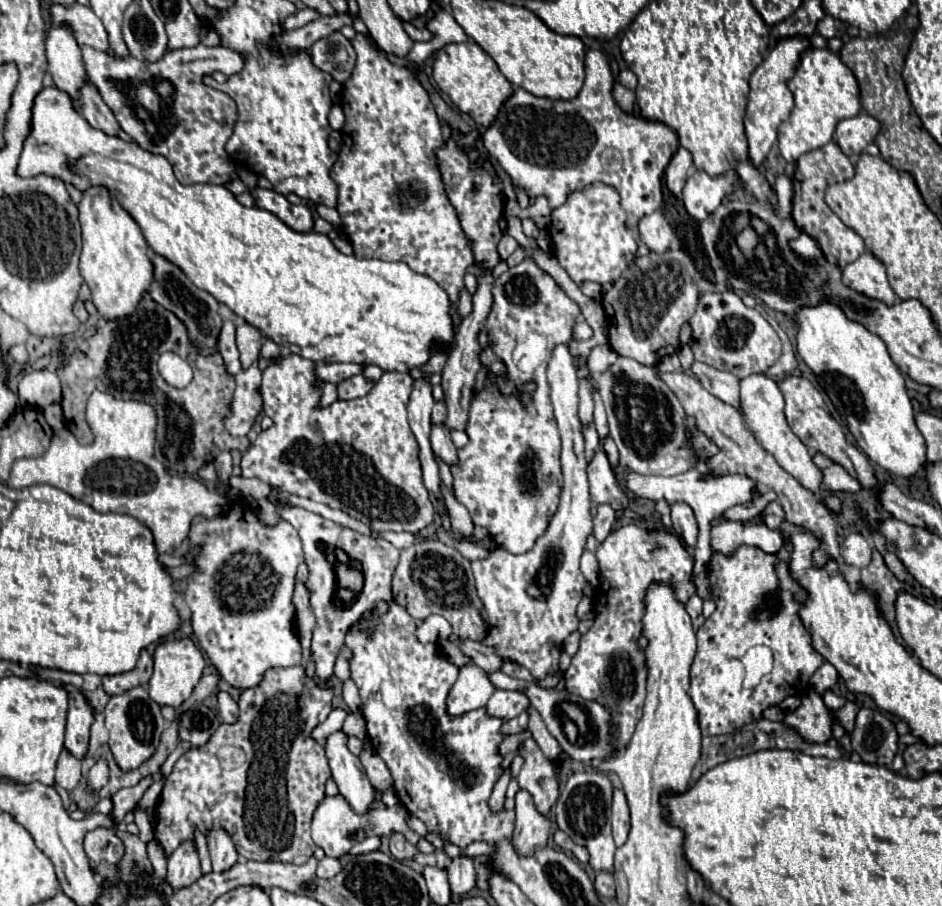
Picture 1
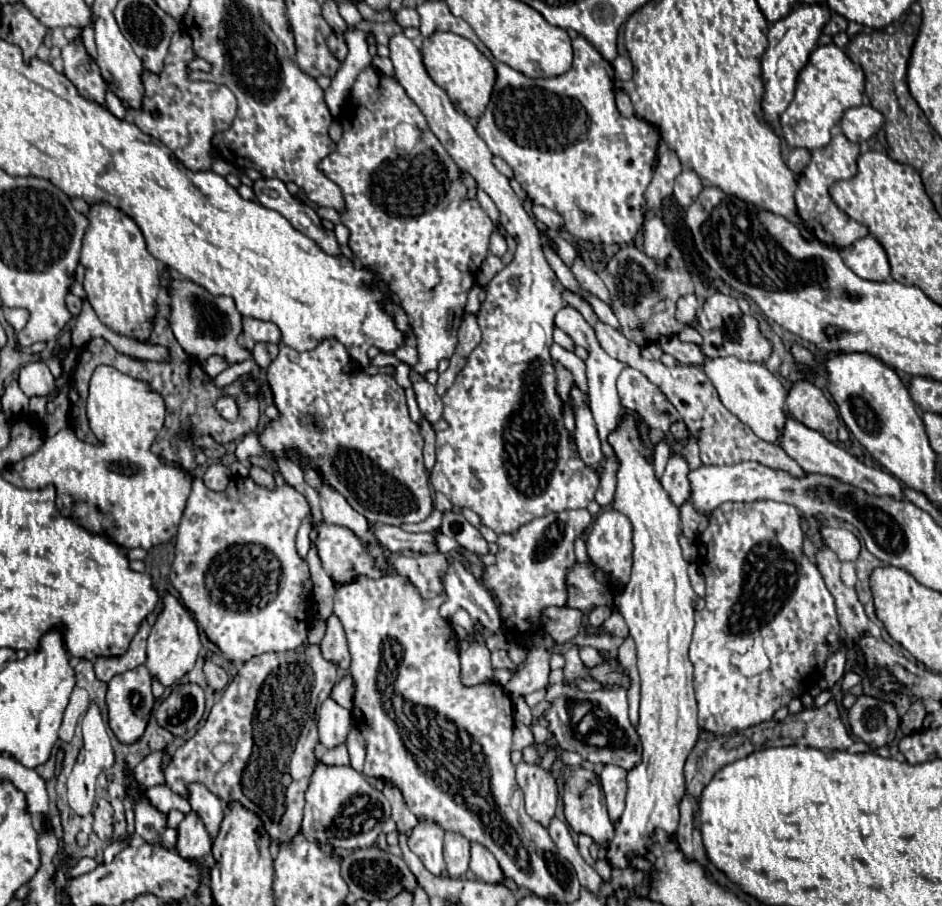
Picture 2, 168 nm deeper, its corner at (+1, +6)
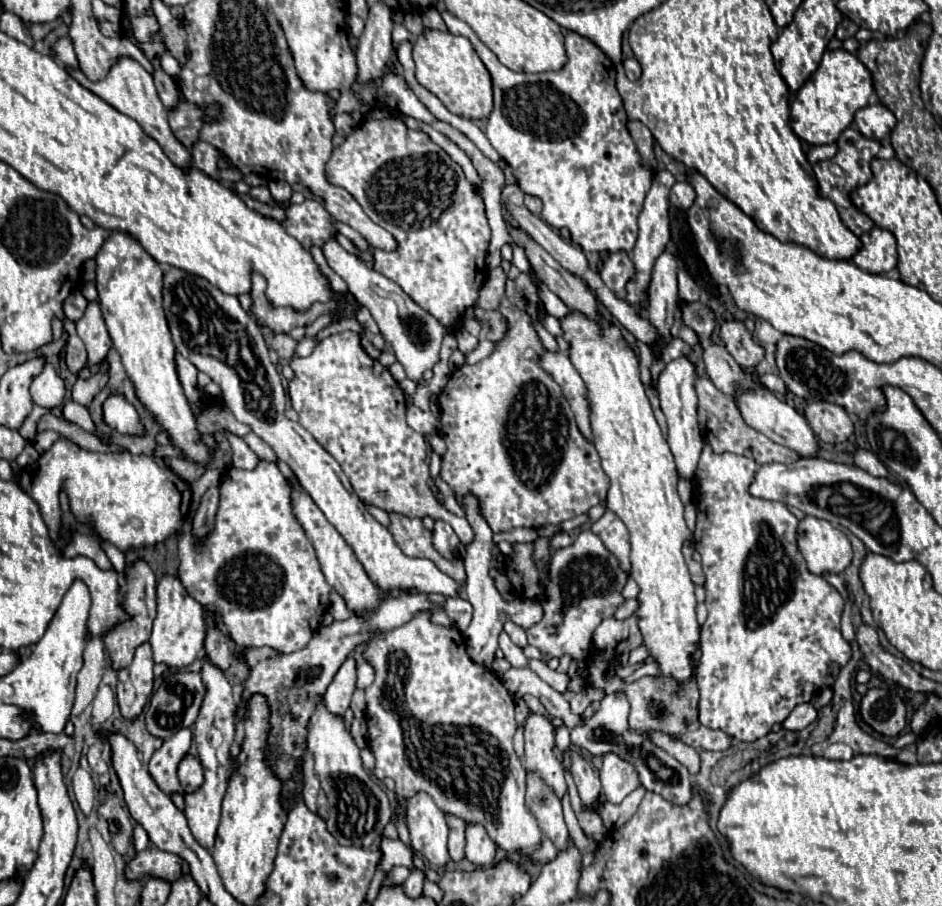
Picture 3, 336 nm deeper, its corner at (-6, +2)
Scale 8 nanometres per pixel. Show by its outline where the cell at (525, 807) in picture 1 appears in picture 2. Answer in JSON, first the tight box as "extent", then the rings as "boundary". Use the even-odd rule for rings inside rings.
{"extent":[517,765,557,827],"boundary":[[[517,765],[517,783],[525,795],[525,809],[533,821],[549,827],[557,805],[557,783],[551,771],[539,765]]]}

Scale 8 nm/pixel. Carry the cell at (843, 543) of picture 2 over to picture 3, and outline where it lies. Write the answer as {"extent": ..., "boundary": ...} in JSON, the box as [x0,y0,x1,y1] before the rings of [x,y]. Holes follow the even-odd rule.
{"extent":[798,517,852,575],"boundary":[[[804,517],[798,523],[798,549],[814,575],[842,573],[852,561],[852,545],[846,535],[818,517]]]}

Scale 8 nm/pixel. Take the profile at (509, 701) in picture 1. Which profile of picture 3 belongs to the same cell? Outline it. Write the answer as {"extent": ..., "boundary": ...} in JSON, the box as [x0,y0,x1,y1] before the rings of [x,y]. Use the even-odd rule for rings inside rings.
{"extent":[526,531,628,661],"boundary":[[[582,531],[572,545],[556,549],[552,553],[550,559],[550,581],[548,581],[548,589],[544,589],[544,597],[540,599],[542,607],[544,607],[544,617],[532,625],[530,629],[526,629],[526,637],[528,643],[542,649],[546,653],[546,661],[552,657],[562,657],[566,653],[570,653],[574,659],[582,659],[582,649],[586,649],[586,657],[588,657],[588,649],[590,649],[590,641],[592,641],[592,633],[594,629],[600,625],[602,619],[612,617],[614,611],[624,603],[622,597],[622,589],[628,581],[628,573],[624,569],[620,569],[620,563],[616,561],[616,557],[604,547],[604,543],[600,541],[598,535],[594,535],[592,531]]]}

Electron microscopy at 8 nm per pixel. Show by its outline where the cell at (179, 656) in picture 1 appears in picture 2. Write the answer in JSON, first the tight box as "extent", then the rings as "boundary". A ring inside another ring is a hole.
{"extent":[145,595,203,687],"boundary":[[[165,595],[163,605],[165,607],[163,607],[161,615],[157,617],[157,621],[151,629],[151,635],[147,639],[145,667],[149,669],[151,677],[157,679],[163,687],[173,687],[181,681],[183,675],[187,675],[195,667],[195,661],[203,647],[199,641],[199,631],[193,621],[193,615],[187,609],[183,609],[183,605],[173,595]]]}

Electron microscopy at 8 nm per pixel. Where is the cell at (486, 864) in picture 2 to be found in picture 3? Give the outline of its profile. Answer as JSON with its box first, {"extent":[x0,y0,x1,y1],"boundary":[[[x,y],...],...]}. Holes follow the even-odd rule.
{"extent":[466,823,496,867],"boundary":[[[466,823],[466,859],[478,867],[494,865],[496,843],[488,837],[486,829],[476,823]]]}

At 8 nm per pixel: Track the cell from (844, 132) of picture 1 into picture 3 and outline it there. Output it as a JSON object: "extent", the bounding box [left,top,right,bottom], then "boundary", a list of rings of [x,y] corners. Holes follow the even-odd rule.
{"extent":[854,105,896,139],"boundary":[[[868,105],[860,111],[856,111],[854,115],[854,121],[860,129],[860,133],[864,137],[870,137],[870,139],[882,139],[886,137],[894,125],[896,125],[896,117],[890,109],[886,109],[884,105]]]}

